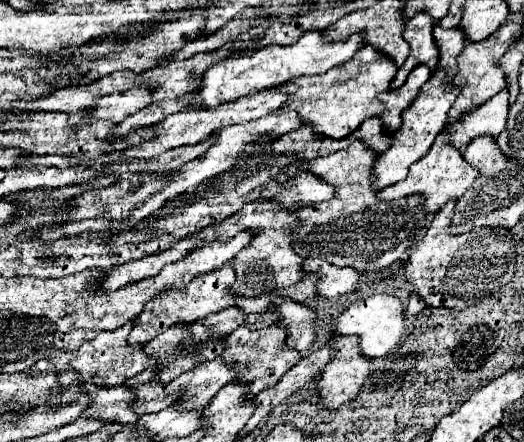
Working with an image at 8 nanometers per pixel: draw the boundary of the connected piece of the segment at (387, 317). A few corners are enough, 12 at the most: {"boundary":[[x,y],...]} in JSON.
{"boundary":[[374,294],[332,328],[360,336],[362,354],[382,358],[406,336],[404,304]]}

